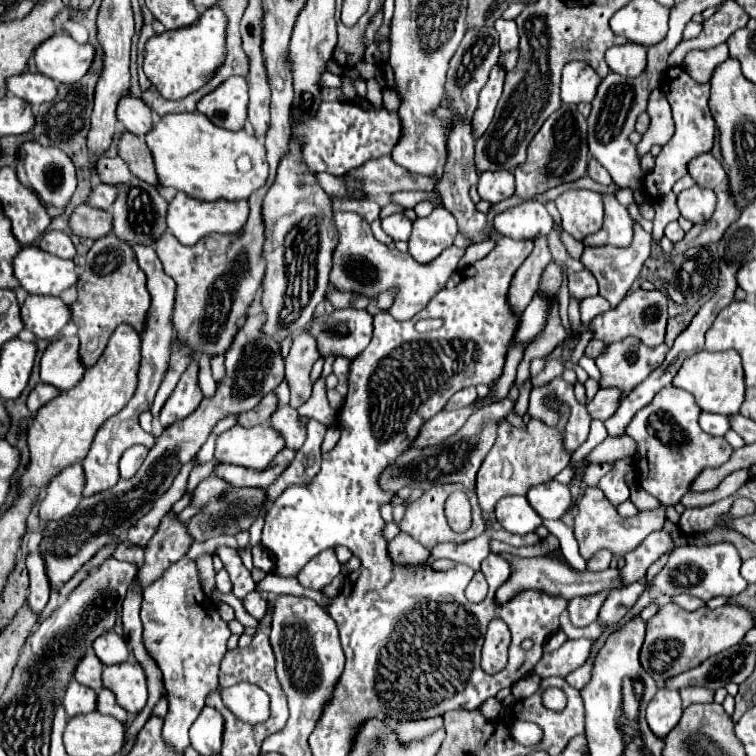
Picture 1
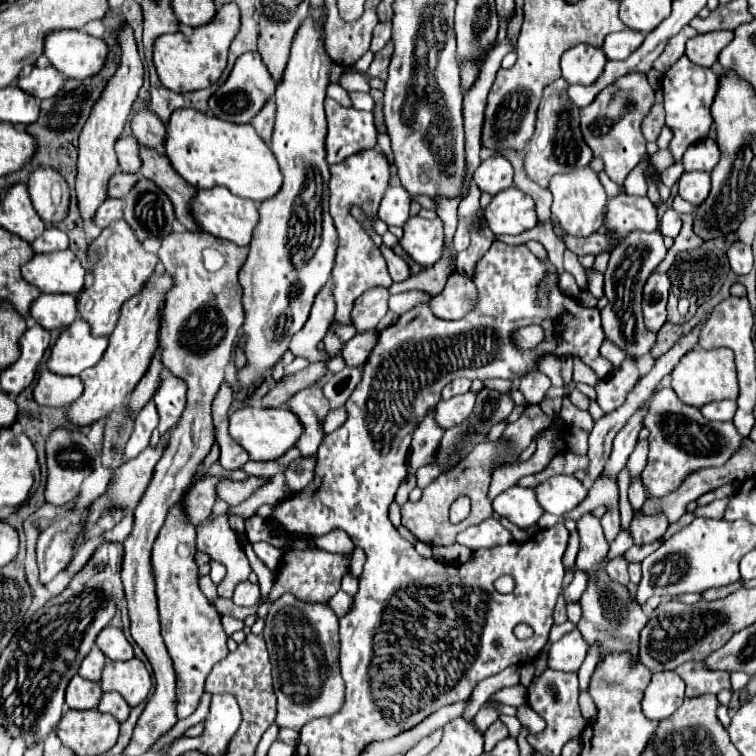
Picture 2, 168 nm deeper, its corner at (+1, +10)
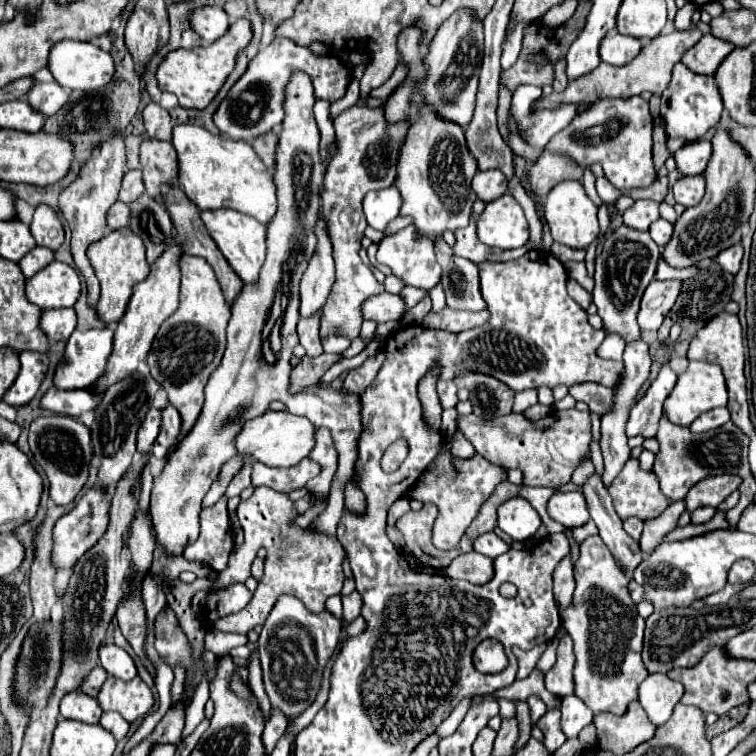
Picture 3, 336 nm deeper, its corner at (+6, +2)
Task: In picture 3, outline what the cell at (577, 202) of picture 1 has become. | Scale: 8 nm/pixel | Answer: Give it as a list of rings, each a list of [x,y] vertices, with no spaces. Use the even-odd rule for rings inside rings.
[[[565,180],[565,182],[559,182],[557,186],[551,188],[551,192],[545,198],[545,218],[551,228],[553,240],[561,242],[565,246],[587,248],[599,236],[597,206],[589,200],[581,182],[577,182],[577,180]]]

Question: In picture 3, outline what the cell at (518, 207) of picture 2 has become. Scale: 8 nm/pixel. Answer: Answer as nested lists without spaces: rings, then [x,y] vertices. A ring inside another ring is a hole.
[[[511,194],[489,202],[477,218],[477,236],[483,244],[501,250],[525,246],[529,240],[529,226],[523,208]]]

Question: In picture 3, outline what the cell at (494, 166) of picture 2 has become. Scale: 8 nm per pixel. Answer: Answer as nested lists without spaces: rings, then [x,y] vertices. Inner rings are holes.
[[[501,170],[477,172],[473,178],[473,190],[479,200],[493,202],[495,198],[499,198],[507,192],[507,178]]]

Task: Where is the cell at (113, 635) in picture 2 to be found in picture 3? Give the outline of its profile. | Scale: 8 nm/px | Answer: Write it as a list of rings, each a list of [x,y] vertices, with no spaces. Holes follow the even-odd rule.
[[[103,644],[99,648],[99,664],[115,678],[131,680],[137,676],[137,668],[133,658],[115,644]]]

